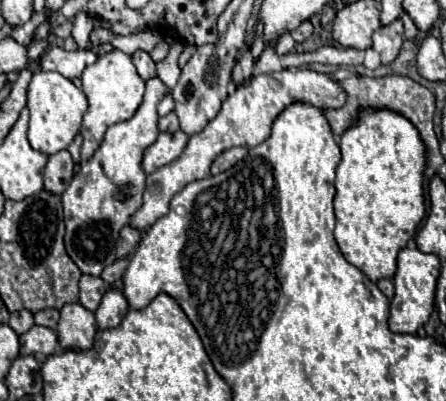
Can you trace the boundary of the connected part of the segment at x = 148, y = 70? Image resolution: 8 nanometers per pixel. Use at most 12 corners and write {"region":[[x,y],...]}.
{"region":[[148,52],[132,54],[144,82],[156,76],[156,64]]}

